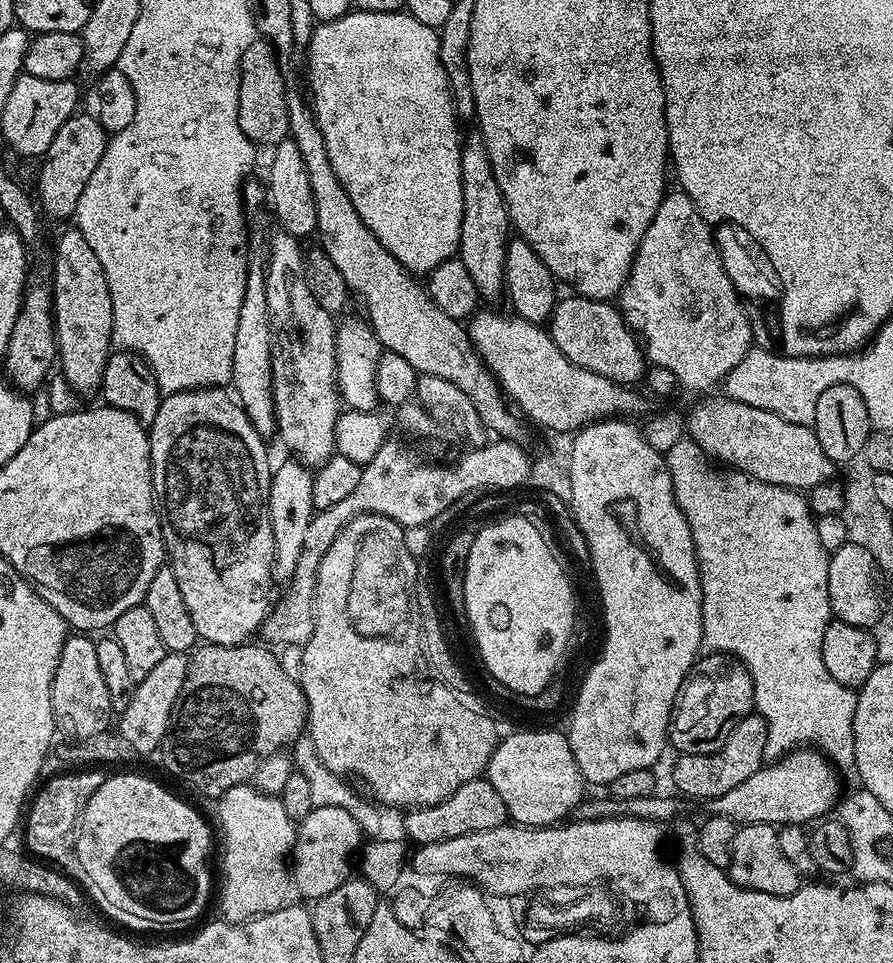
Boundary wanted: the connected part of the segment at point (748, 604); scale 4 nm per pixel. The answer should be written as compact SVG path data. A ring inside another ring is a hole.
M691 439L679 440L665 453L667 468L672 475L674 498L690 526L692 541L696 547L696 565L700 571L702 586L702 634L703 647L712 654L727 654L735 658L747 668L754 682L754 698L752 703L755 711L766 722L768 734L764 738L762 751L775 762L797 746L811 746L827 756L833 764L841 769L851 769L855 765L854 758L854 710L856 709L856 692L842 686L842 682L834 682L830 678L830 670L826 670L826 662L822 662L822 634L826 634L826 626L833 619L830 606L830 590L828 589L828 557L830 555L822 542L818 542L816 522L803 493L797 489L774 486L772 483L758 482L737 472L724 473L710 468L703 452ZM712 480L724 480L724 488L728 488L728 504L720 504L720 492L712 492Z

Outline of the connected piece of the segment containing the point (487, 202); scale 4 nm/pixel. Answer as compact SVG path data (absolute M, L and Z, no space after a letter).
M479 131L467 133L460 146L460 169L462 170L462 230L458 259L470 270L474 286L478 286L481 297L496 296L505 291L504 267L506 250L510 239L508 207L502 198L502 186L494 178L494 166L490 166L490 154L486 150Z

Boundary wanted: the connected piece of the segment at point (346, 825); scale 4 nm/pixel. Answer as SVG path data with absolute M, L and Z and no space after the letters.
M338 806L312 808L306 818L298 822L296 841L290 857L290 884L308 902L321 900L330 890L338 890L354 872L354 857L361 851L362 833L351 814Z

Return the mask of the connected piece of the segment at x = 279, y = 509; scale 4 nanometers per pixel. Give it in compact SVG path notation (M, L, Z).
M295 458L287 459L275 465L270 482L270 530L274 530L272 575L280 582L292 579L302 546L306 543L306 530L310 530L310 522L317 511L314 506L313 469Z

